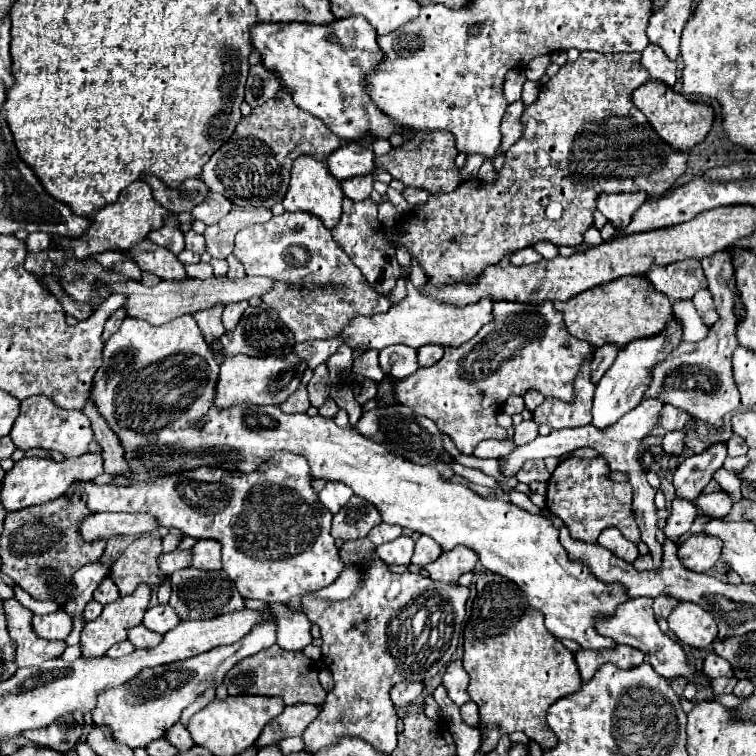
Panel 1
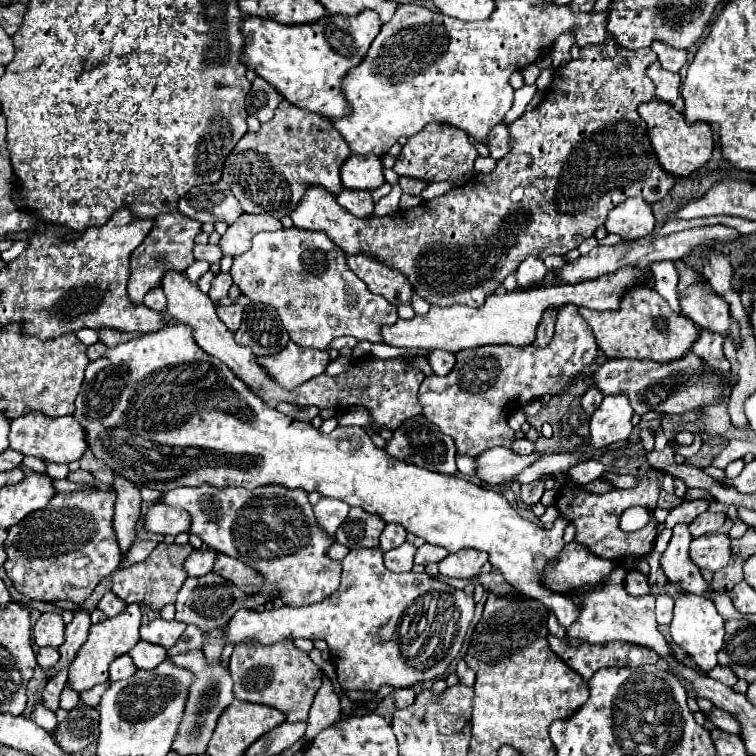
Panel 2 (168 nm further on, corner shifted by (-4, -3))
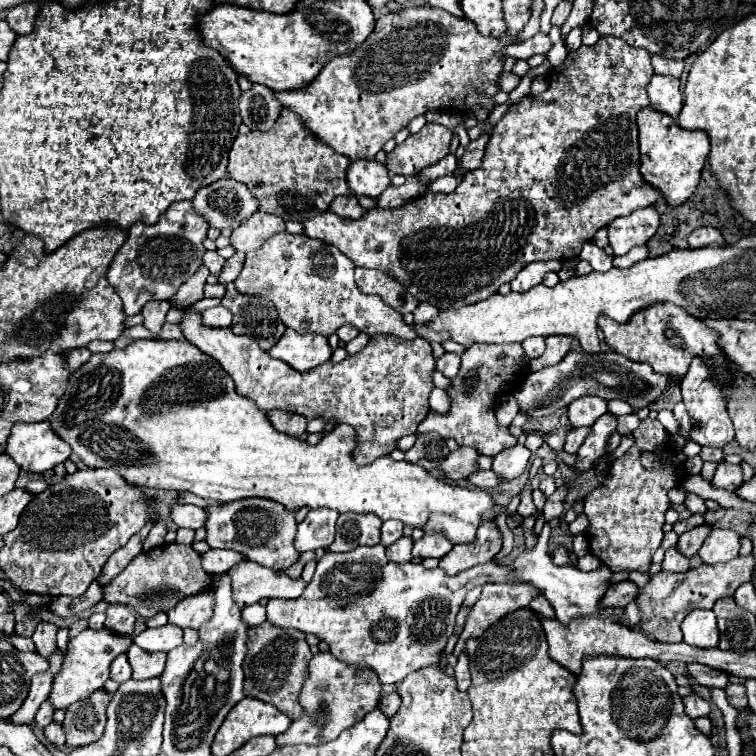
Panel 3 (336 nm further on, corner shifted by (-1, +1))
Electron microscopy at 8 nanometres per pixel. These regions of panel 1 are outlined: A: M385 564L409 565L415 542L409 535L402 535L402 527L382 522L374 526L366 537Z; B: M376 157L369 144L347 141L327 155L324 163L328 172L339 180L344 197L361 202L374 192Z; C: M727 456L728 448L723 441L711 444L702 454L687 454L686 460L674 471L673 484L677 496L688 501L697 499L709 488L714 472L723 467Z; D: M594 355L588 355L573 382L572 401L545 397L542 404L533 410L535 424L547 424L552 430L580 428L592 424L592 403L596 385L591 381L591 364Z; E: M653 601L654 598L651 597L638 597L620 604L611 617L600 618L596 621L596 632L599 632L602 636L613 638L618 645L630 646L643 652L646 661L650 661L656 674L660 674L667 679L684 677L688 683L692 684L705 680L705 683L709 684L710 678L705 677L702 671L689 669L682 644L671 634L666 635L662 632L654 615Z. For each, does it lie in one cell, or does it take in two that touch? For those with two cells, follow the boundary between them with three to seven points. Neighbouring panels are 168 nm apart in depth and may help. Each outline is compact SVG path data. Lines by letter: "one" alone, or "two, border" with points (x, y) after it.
A: two, border (402, 535), (379, 545), (375, 550)
B: two, border (373, 173), (364, 173), (361, 176), (349, 177), (339, 182)
C: one
D: one
E: one

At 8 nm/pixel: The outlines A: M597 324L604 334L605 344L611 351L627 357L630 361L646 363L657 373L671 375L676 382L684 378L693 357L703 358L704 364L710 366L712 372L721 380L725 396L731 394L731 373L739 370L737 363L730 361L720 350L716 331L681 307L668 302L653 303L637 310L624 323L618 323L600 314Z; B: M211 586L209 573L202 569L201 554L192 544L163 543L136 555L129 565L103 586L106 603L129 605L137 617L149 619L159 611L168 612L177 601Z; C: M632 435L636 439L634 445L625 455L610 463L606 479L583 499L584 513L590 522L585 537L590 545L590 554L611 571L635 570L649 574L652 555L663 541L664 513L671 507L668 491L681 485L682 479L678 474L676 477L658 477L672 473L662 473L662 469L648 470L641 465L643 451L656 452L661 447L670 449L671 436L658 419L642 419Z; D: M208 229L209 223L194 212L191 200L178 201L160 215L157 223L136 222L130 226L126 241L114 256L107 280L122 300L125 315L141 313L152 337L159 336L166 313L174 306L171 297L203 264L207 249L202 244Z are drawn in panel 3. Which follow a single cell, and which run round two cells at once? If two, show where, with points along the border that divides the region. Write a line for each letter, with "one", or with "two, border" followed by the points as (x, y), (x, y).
A: one
B: one
C: one
D: two, border (170, 300), (148, 300), (141, 307), (141, 312)

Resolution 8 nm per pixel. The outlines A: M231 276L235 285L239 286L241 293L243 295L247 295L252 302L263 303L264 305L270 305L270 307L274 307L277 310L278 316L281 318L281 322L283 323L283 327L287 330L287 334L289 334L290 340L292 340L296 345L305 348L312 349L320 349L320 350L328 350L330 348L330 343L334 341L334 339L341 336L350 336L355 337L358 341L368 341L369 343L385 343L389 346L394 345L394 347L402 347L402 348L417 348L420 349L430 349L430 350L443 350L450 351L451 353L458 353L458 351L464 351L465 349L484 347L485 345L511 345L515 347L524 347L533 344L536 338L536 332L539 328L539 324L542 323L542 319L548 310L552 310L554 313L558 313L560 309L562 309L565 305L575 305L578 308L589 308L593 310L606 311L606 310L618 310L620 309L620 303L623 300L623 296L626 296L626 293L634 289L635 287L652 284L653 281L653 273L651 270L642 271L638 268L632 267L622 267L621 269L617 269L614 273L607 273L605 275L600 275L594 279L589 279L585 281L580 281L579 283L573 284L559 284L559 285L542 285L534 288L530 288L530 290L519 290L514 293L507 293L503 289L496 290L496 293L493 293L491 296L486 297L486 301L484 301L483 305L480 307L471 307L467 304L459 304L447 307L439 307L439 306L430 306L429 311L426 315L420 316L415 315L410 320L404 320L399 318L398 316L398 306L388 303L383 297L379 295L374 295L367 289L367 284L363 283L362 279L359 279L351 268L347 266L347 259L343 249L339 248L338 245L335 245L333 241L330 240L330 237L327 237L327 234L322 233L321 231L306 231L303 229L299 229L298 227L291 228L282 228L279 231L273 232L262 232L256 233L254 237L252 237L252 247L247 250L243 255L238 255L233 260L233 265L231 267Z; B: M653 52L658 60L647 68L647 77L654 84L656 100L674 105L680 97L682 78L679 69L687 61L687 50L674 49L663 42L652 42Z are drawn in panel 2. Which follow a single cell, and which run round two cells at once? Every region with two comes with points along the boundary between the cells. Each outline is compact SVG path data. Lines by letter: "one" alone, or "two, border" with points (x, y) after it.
A: two, border (399, 318), (391, 325), (385, 325), (381, 329), (381, 336), (384, 341)
B: two, border (658, 59), (659, 65), (662, 68), (678, 73)

